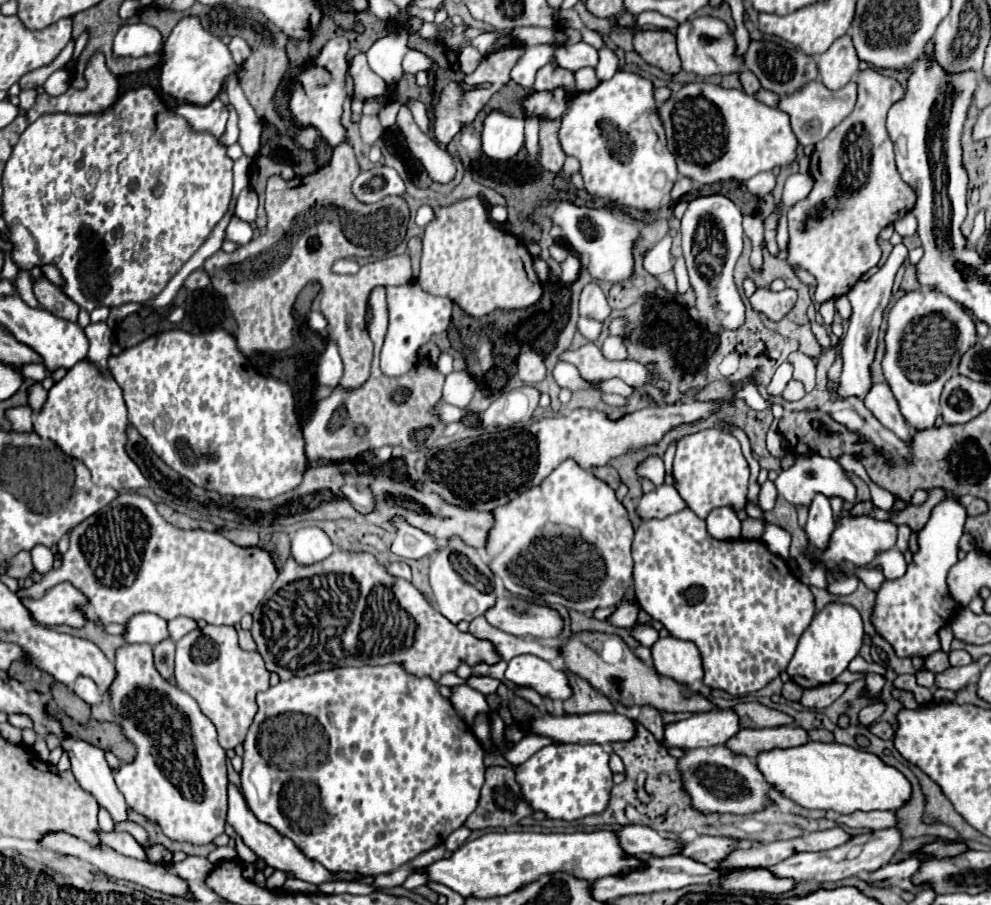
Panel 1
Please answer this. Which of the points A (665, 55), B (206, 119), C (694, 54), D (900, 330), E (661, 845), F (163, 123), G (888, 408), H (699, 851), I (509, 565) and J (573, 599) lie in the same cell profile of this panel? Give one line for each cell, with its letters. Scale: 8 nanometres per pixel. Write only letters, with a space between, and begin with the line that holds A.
A
B
C
D
E
F
G
H
I J

